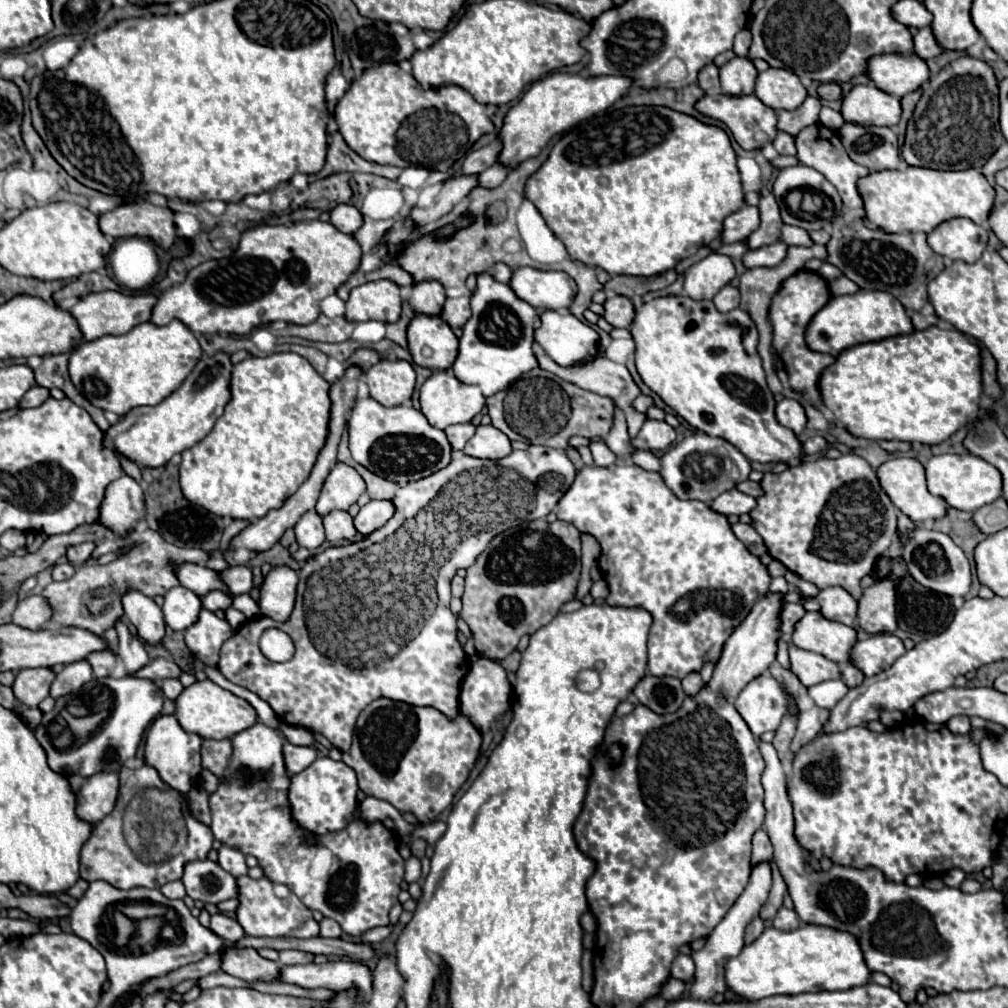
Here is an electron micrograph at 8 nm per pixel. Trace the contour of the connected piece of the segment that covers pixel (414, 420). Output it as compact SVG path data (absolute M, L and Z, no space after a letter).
M372 397L360 399L348 421L350 451L356 463L388 481L418 481L440 469L452 459L452 447L444 431L434 429L414 407L384 407Z

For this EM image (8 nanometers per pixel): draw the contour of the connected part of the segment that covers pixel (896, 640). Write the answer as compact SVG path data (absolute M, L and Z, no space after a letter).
M878 633L858 641L852 649L852 663L864 671L866 677L888 669L898 657L906 653L900 637L892 633Z

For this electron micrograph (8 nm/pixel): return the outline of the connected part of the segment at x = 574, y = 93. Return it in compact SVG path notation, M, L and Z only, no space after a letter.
M550 73L540 81L534 81L520 103L516 103L504 119L504 127L500 131L504 151L500 153L498 161L514 169L524 159L536 157L554 135L570 131L580 122L606 111L612 103L622 99L632 89L632 83L634 79L630 77L584 77L580 73Z

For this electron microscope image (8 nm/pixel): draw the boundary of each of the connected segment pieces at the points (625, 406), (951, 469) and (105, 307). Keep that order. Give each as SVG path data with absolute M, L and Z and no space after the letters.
M534 343L534 351L536 351L538 363L540 363L542 369L546 369L546 371L554 373L556 377L566 379L566 381L570 381L570 383L574 383L574 385L578 385L578 387L582 387L582 389L588 389L588 391L592 391L592 393L598 393L598 395L610 397L610 399L614 401L614 405L620 407L620 409L624 411L626 421L628 421L628 433L630 433L632 437L640 431L642 423L646 421L646 413L638 413L638 411L632 407L634 399L640 395L640 389L638 389L638 385L634 383L634 379L632 379L630 371L626 369L626 365L618 365L618 363L614 363L614 361L610 361L610 359L606 359L606 357L600 355L600 357L592 359L590 363L572 365L572 367L560 367L558 363L554 363L554 361L542 351L542 347L540 347L538 343Z
M936 455L926 465L926 479L928 479L928 491L932 495L944 497L946 503L954 509L962 511L976 511L982 505L994 503L1002 495L1002 475L1000 471L976 455Z
M102 291L102 293L90 293L84 299L80 299L70 309L70 315L76 319L84 341L94 341L104 335L128 333L134 325L150 321L154 303L156 303L154 295L124 295L120 291Z

